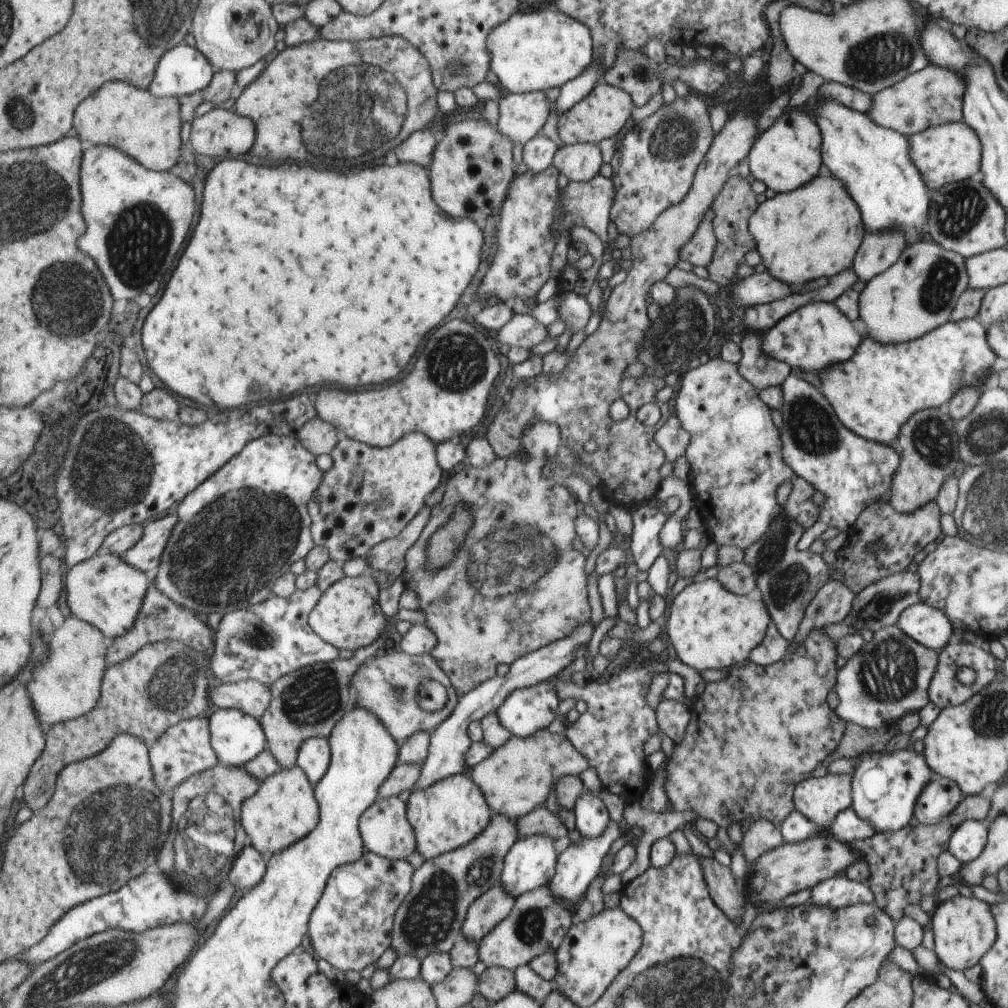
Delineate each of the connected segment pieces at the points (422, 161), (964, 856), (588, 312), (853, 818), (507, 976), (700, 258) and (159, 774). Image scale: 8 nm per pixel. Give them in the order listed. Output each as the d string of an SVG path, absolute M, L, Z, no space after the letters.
M427 128L416 131L396 148L398 162L412 162L412 164L420 164L424 168L429 168L433 160L434 148L438 144L434 134Z
M965 820L949 840L949 851L962 865L978 859L986 846L986 826L978 820Z
M566 287L566 291L561 289L560 304L558 304L558 316L564 320L566 328L570 328L572 334L580 332L584 329L590 316L592 316L592 308L590 302L584 296L578 296L574 291Z
M851 807L836 816L832 828L828 828L827 832L844 843L850 843L852 840L868 840L877 833L876 828L856 816Z
M490 966L479 976L477 986L491 1004L497 1003L516 989L515 972L502 966Z
M714 206L708 208L703 220L700 220L699 227L696 228L695 236L680 250L680 255L693 266L707 268L712 260L714 248L717 240L714 232L712 220L714 220Z
M210 716L192 718L192 720L185 720L184 724L176 725L151 747L151 756L156 782L164 792L175 792L192 776L220 765L218 752L212 744Z

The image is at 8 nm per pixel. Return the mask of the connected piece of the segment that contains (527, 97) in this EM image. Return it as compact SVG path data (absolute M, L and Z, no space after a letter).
M544 91L506 95L499 103L497 130L513 144L526 144L540 133L552 110Z

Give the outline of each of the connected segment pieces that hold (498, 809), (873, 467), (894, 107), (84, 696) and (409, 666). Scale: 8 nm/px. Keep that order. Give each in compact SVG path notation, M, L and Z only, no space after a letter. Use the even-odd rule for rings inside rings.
M541 729L528 738L518 738L513 735L495 751L471 767L471 779L483 790L488 804L496 814L504 814L512 821L532 812L539 804L545 805L552 786L558 783L562 776L580 776L570 774L566 758L572 758L570 750L576 750L575 745L566 736Z
M793 373L780 388L783 389L780 436L784 460L800 478L808 480L816 491L826 496L824 504L820 505L820 520L804 533L803 542L809 544L828 529L847 531L864 508L886 496L900 464L899 451L896 446L872 442L852 432L836 416L831 401L821 390Z
M931 62L922 71L906 76L904 80L872 95L872 106L867 114L876 124L896 130L910 137L927 128L957 123L964 120L963 100L966 82L950 68L940 68Z
M72 616L59 628L50 641L50 654L46 660L40 660L36 666L36 676L30 684L30 696L36 708L36 714L42 722L47 733L58 723L68 722L86 715L90 710L95 710L103 698L104 677L107 675L108 651L111 641L108 636L94 624L82 620L80 617Z
M390 647L358 669L352 677L352 688L354 703L372 712L384 724L384 728L388 728L388 732L392 734L399 746L419 731L432 733L439 724L446 722L454 714L454 706L458 702L458 693L451 678L440 668L439 662L434 660L430 653L410 655ZM422 678L440 682L446 688L448 702L442 710L426 712L420 708L416 694L419 692Z

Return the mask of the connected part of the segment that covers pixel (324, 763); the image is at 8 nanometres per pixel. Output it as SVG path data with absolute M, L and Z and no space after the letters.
M311 737L303 744L298 764L308 772L316 787L328 774L332 766L332 746L330 738Z

